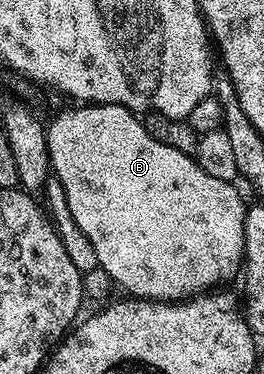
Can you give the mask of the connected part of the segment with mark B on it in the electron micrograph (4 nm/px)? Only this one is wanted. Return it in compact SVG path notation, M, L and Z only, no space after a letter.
M90 104L69 106L66 112L61 112L53 121L48 121L45 129L47 150L49 151L49 167L52 175L63 186L64 207L69 217L83 230L87 242L95 250L98 265L113 279L118 289L126 288L128 295L133 298L152 300L154 302L180 302L195 296L200 296L214 286L225 286L233 275L240 273L245 259L245 209L247 200L241 197L238 186L232 180L214 178L197 165L196 159L187 153L181 153L175 147L165 146L155 141L144 128L138 113L132 108L125 108L121 104Z

